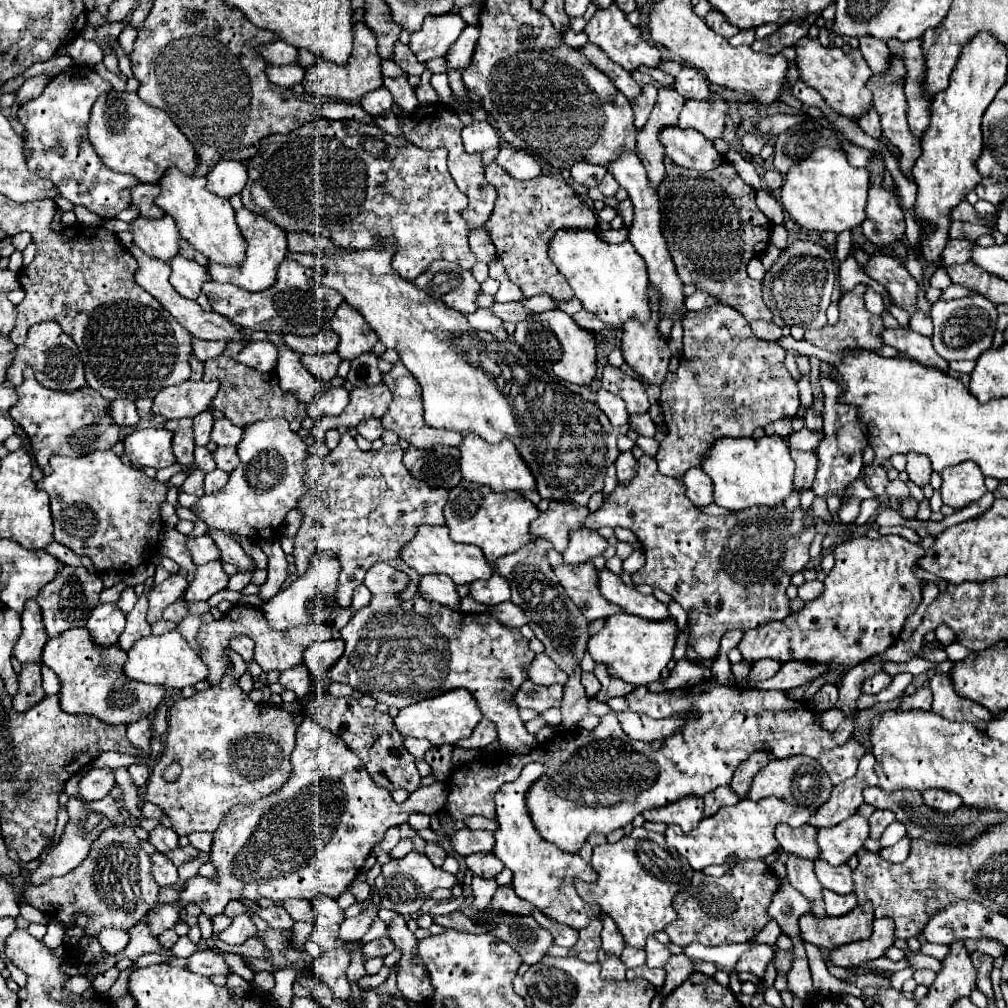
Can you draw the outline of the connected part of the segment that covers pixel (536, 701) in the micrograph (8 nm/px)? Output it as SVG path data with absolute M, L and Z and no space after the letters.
M527 682L519 686L519 692L515 694L515 704L517 708L529 708L535 712L545 712L547 708L559 708L559 702L563 698L563 686L553 684L547 690L527 690Z

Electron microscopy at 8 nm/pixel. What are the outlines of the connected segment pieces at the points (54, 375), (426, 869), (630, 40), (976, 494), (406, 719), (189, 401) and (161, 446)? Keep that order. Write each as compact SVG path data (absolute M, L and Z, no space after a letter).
M41 322L29 328L27 332L27 340L23 346L15 348L15 358L13 364L7 370L7 380L13 386L19 386L23 382L23 370L31 366L35 370L35 378L41 386L47 386L51 390L79 390L83 388L85 382L85 374L83 374L83 362L79 356L79 350L75 346L75 342L61 330L61 326L57 322Z
M411 852L401 860L389 860L387 864L381 866L381 874L375 878L375 888L379 890L381 906L403 916L417 912L419 902L427 900L435 888L453 890L455 884L457 884L457 878L453 874L441 868L435 868L425 854L417 854L417 852Z
M611 4L607 10L597 10L597 14L587 22L585 34L587 34L591 44L597 44L607 54L607 58L611 58L611 62L619 64L621 68L625 68L629 72L637 70L639 66L657 68L659 62L661 62L659 50L641 38L639 28L629 24L625 14L615 4Z
M961 462L957 466L945 468L941 472L943 476L943 486L941 486L941 496L943 504L951 506L953 510L961 510L967 504L979 500L987 488L983 484L983 474L975 462Z
M455 688L455 690L445 692L441 696L435 696L435 698L423 700L423 702L415 702L407 708L401 708L397 718L393 720L393 724L403 736L425 738L433 746L441 746L441 744L455 746L459 740L471 736L471 732L475 730L475 726L479 724L481 718L483 718L483 714L481 714L475 698L471 698L471 692L463 690L463 688Z
M187 380L179 386L163 388L155 400L151 412L157 416L163 416L167 420L179 420L179 418L195 418L203 410L211 408L211 400L215 398L219 390L219 382L193 382Z
M145 428L131 432L125 440L125 456L137 468L151 466L161 470L175 462L171 450L171 432L165 428Z

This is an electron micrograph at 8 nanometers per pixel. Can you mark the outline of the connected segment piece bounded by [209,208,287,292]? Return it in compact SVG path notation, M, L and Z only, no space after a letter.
M247 208L237 210L237 224L241 228L243 238L247 240L247 258L243 266L219 266L219 264L209 264L209 274L215 282L231 282L235 286L241 286L249 292L261 292L269 286L275 284L277 278L277 266L285 258L287 250L287 238L285 232L271 220L267 220L261 214L255 214Z

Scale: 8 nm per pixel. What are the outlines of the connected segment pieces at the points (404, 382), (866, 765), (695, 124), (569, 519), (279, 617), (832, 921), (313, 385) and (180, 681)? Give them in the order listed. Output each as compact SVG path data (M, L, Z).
M401 362L393 364L393 368L383 374L383 384L391 390L393 400L389 404L389 412L381 418L383 420L383 428L385 430L393 430L397 432L403 440L407 440L411 446L415 446L417 450L429 450L433 448L433 444L445 444L445 446L459 446L463 440L461 432L447 432L447 430L431 430L431 426L425 424L423 420L423 406L421 406L421 390L419 384L415 382L415 378L411 376L409 370L405 370L405 366Z
M867 752L859 762L857 774L851 780L835 786L831 798L811 816L809 824L813 824L815 828L831 828L853 816L857 808L863 804L863 788L877 786L873 766L875 758Z
M713 96L709 100L687 100L679 114L677 126L693 128L707 140L715 140L725 130L727 108L727 102L723 102L719 96Z
M551 502L547 512L539 514L539 518L531 522L529 534L533 538L549 540L555 550L563 554L563 550L567 550L569 532L581 528L587 514L587 506L575 506L571 502Z
M315 552L307 574L297 576L295 582L289 582L283 592L275 594L271 600L263 602L261 612L267 618L267 624L273 630L287 630L301 624L329 624L329 616L335 610L335 586L339 578L339 562L327 552Z
M871 902L865 906L853 908L849 914L839 918L821 918L817 920L813 914L803 914L799 918L801 938L805 942L811 942L819 948L835 950L843 944L867 940L871 936L871 922L873 922L873 910Z
M271 334L271 340L275 342L275 346L279 348L279 362L277 362L277 376L279 376L279 386L289 392L295 394L295 398L299 398L299 402L311 404L317 398L317 378L307 372L301 364L301 356L297 352L293 352L279 334Z
M179 630L161 634L161 636L147 636L135 642L131 650L127 652L129 660L125 662L125 676L129 680L145 682L145 684L163 684L165 688L185 688L195 686L197 682L205 680L209 670L205 662L199 658L199 654L183 640Z

